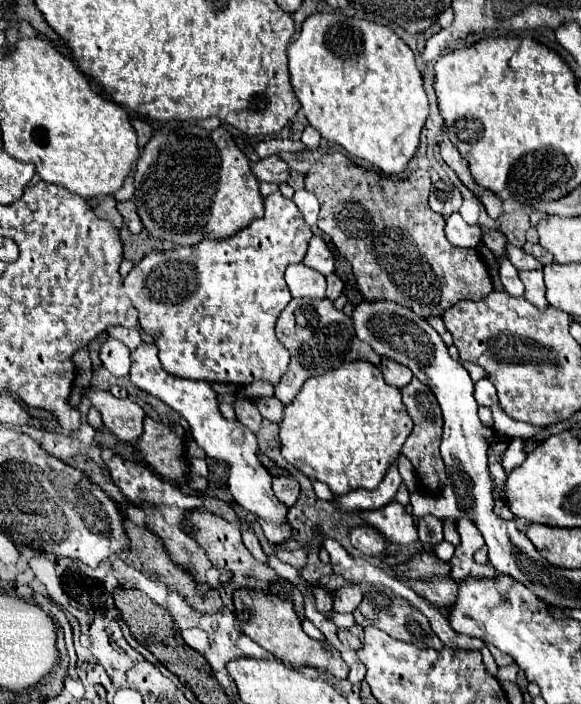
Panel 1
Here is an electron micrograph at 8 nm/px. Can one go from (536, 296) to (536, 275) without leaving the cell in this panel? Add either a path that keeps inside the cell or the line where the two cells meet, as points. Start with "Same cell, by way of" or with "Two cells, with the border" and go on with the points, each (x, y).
Same cell, by way of (533, 286)

